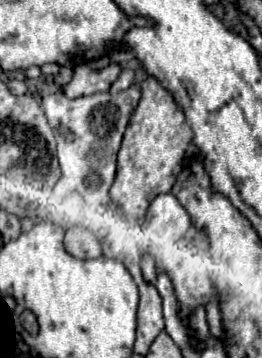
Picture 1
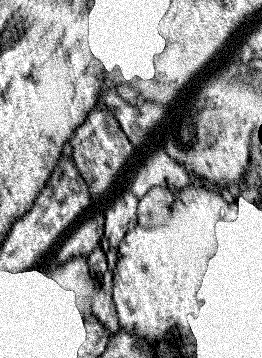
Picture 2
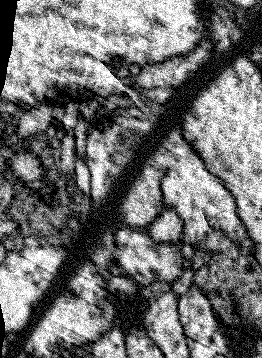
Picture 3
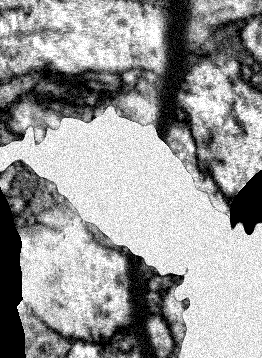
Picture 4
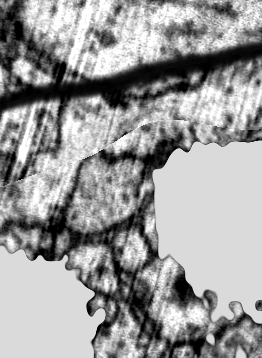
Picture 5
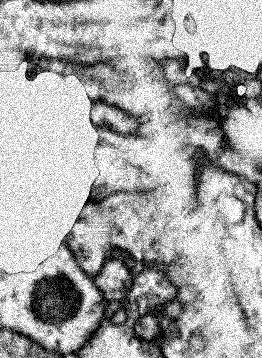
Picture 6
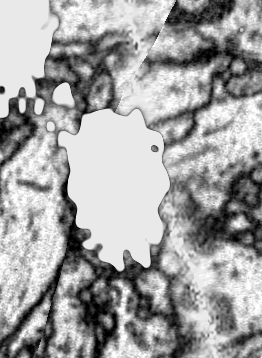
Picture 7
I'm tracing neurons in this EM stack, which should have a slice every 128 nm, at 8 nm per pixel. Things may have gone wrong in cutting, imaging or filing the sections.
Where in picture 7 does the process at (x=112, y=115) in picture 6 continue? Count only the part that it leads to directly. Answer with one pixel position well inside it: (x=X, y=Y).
(x=172, y=130)

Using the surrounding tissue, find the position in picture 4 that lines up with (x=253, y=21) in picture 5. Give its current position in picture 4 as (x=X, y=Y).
(x=29, y=12)

